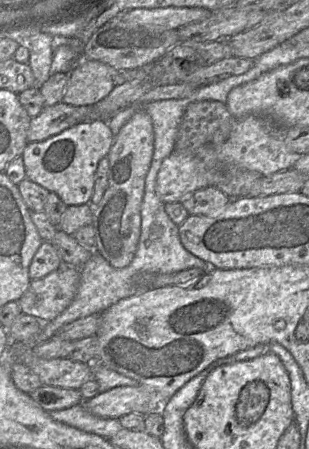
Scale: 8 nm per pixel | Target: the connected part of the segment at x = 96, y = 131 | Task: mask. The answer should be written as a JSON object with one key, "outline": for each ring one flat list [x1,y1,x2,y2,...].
{"outline":[[83,122,44,141,29,142,22,154,26,178,56,193,67,206,90,202,98,163,108,155,115,138,108,123]]}

